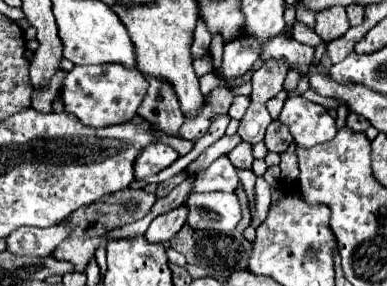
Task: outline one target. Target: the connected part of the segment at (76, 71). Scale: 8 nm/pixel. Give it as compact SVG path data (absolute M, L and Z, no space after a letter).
M98 64L98 66L74 66L60 90L64 112L76 116L84 126L102 128L130 122L142 104L148 81L136 70L126 70L120 64Z

